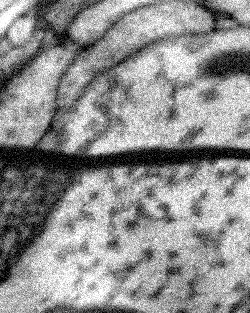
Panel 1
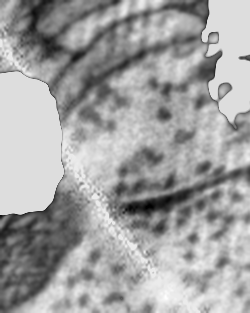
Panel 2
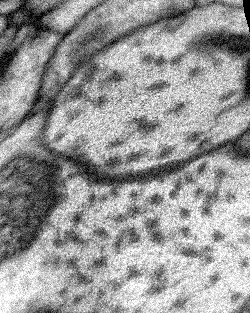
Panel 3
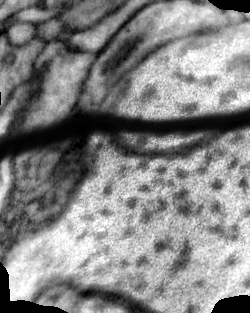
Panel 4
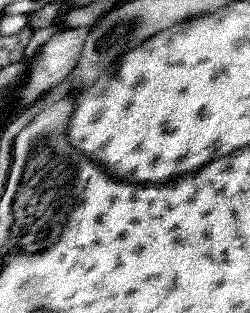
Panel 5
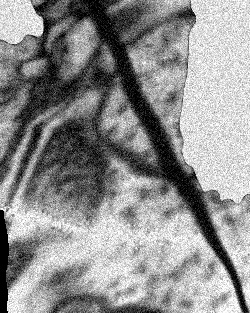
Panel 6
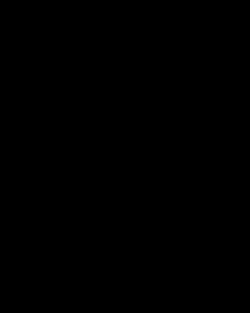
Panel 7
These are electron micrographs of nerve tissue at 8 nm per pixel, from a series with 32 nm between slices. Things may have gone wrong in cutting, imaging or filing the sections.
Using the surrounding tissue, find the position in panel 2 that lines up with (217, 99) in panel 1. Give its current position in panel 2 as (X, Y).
(208, 104)

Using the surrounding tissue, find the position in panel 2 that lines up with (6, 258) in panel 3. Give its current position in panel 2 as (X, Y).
(19, 299)

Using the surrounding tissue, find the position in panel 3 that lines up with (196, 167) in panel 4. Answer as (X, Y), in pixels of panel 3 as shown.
(169, 192)

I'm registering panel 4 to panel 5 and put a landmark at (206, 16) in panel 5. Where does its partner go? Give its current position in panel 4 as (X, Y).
(214, 34)

